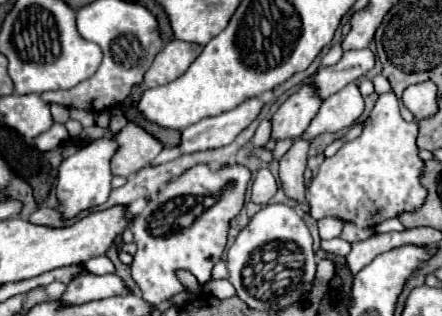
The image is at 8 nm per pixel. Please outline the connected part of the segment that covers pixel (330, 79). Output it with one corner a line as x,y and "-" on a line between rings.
369,48
363,50
349,50
343,54
343,58
329,68
323,68
311,84
317,88
321,98
327,98
335,92
339,92
343,86
359,80
375,66
375,54

